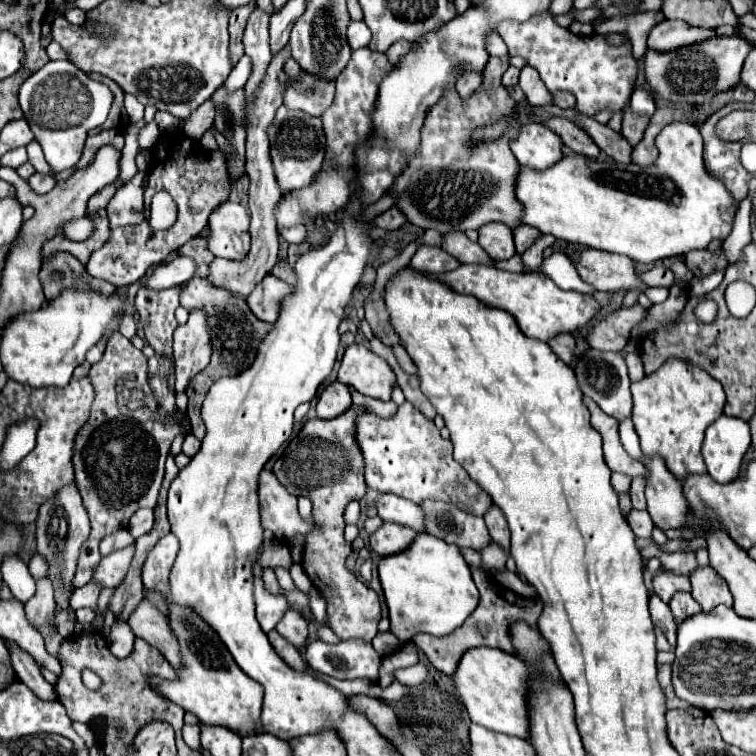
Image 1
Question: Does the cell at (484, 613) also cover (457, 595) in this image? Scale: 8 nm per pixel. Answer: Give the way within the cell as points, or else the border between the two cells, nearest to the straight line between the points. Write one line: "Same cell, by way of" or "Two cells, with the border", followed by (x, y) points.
Two cells, with the border (410, 643), (415, 634), (448, 635), (448, 633), (463, 625), (468, 615), (476, 609), (479, 603), (479, 591), (474, 583), (469, 565)

